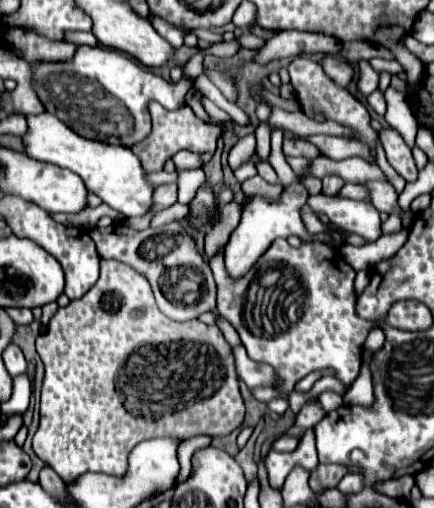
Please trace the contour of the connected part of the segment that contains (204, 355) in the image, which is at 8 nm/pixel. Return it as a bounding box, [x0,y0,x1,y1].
[33,258,245,484]

